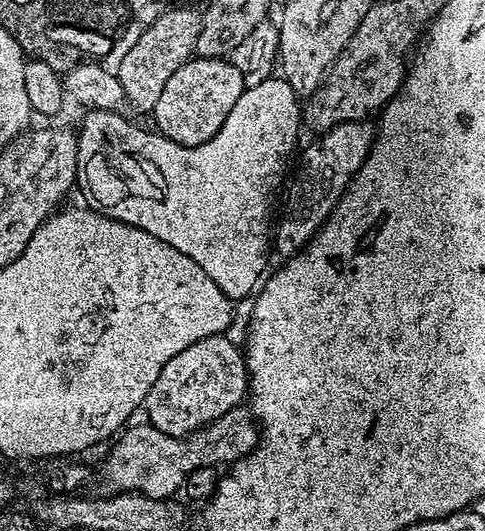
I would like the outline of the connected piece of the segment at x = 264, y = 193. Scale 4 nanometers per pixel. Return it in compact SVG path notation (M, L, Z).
M273 75L262 83L243 88L240 99L236 99L236 107L232 107L228 119L224 119L224 127L199 145L178 145L157 131L149 133L125 121L118 111L91 109L85 115L82 129L77 130L76 185L79 190L82 188L82 197L86 200L83 202L100 215L140 227L140 231L156 235L156 239L168 243L168 247L176 247L176 251L188 255L196 267L201 267L224 295L231 299L249 298L267 272L266 256L272 253L270 208L278 188L279 193L283 188L282 176L294 148L295 153L299 148L298 128L301 130L304 125L304 109L298 92L285 77Z

